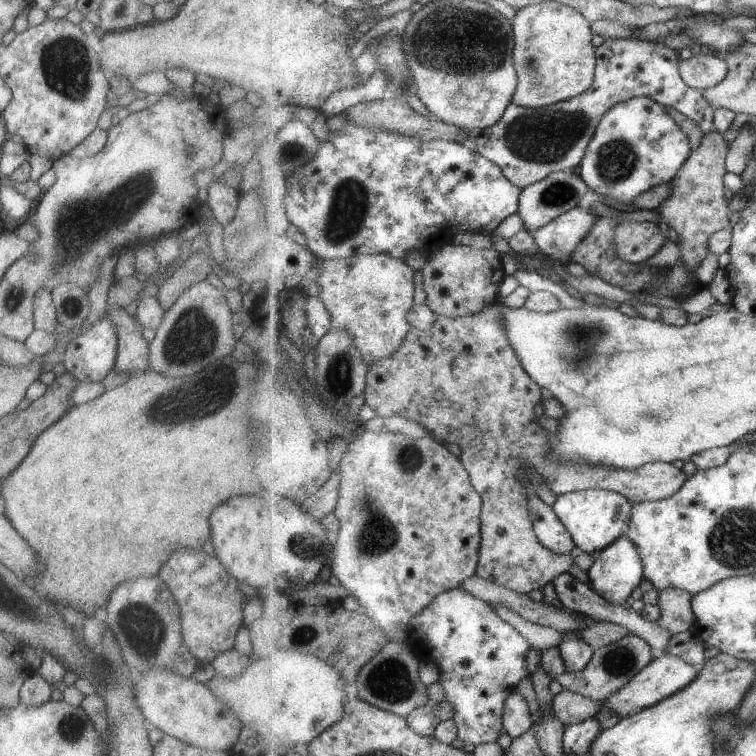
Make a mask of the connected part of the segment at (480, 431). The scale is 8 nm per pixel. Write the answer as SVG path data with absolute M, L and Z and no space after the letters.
M489 308L485 312L457 318L441 316L427 330L411 330L399 352L375 362L369 369L367 378L363 400L377 417L405 416L427 428L435 442L443 446L460 446L459 457L466 465L471 482L483 499L482 546L476 573L485 580L515 592L528 593L545 588L559 574L571 571L575 564L575 558L559 558L555 552L543 546L534 531L529 496L519 480L522 476L528 478L527 469L533 468L557 498L573 491L607 489L623 494L632 504L657 502L673 496L687 482L687 474L683 470L663 461L625 470L609 468L603 464L561 464L559 460L551 460L551 446L555 442L553 434L539 425L540 418L533 412L534 405L542 402L543 388L529 376L526 368L523 368L522 360L519 360L507 336L503 312L499 308Z

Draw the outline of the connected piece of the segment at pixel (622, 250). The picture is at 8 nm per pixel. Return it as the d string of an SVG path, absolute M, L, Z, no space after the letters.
M624 221L615 228L615 250L617 254L631 264L647 262L667 243L665 232L659 230L655 222Z

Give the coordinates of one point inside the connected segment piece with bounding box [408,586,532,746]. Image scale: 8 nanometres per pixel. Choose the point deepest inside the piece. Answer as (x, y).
(481, 658)

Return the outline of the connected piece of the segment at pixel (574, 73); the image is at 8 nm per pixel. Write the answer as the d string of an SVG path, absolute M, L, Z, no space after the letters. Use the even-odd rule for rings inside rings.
M556 1L527 6L512 20L515 34L514 64L519 85L512 103L540 108L572 100L594 84L598 57L591 22L577 9Z

